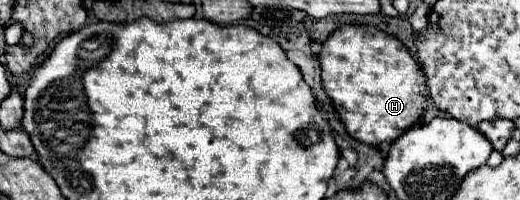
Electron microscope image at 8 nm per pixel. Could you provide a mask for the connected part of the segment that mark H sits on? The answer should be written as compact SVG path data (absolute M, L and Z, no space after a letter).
M341 26L323 42L319 62L325 92L355 140L379 146L419 124L429 92L417 60L395 36L375 26Z

